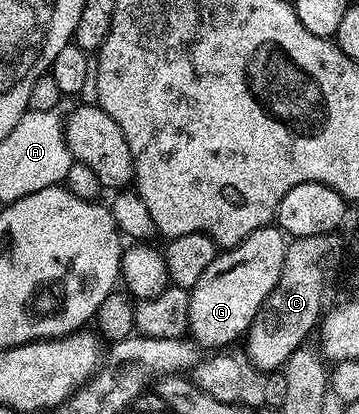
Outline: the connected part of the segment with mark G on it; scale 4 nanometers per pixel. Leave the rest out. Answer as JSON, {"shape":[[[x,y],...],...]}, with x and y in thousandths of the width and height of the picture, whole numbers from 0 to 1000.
{"shape":[[[752,541],[699,560],[688,580],[663,594],[618,601],[529,708],[532,754],[526,792],[535,824],[557,838],[638,841],[657,816],[680,819],[696,783],[724,754],[730,734],[755,715],[755,696],[777,686],[777,662],[788,657],[797,568]]]}

